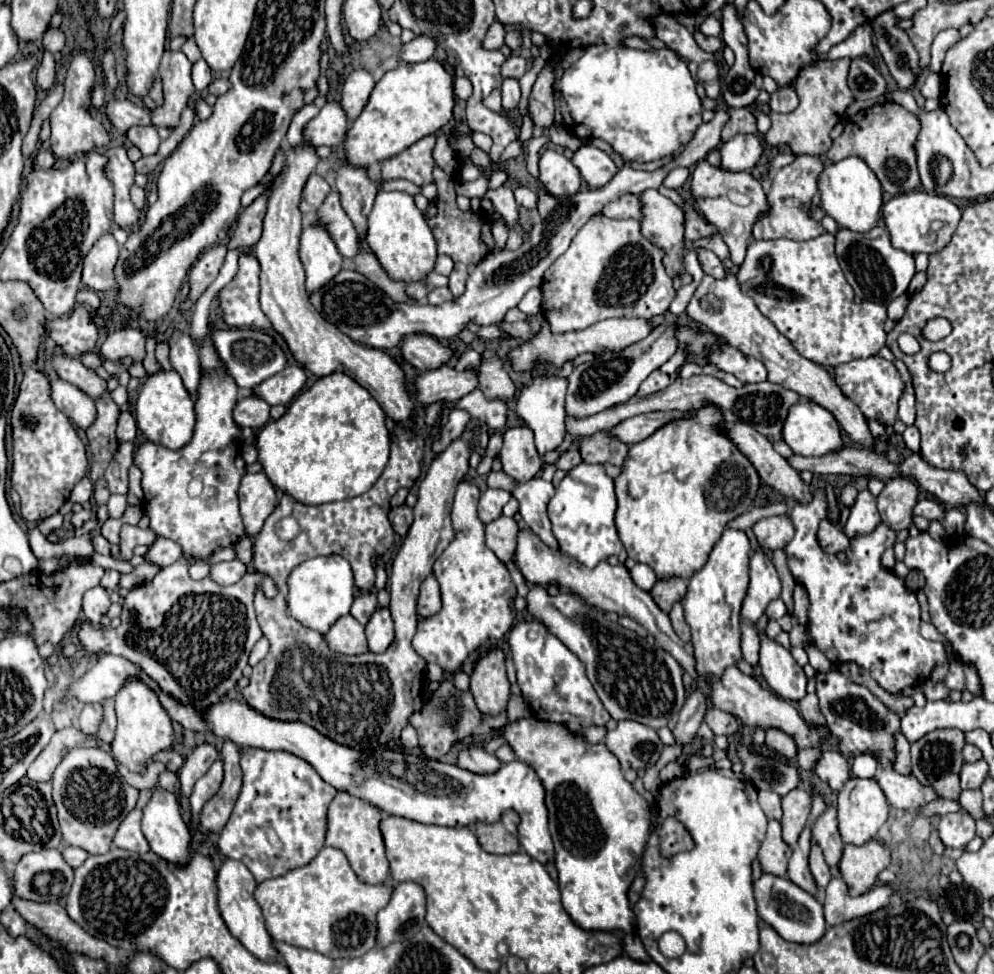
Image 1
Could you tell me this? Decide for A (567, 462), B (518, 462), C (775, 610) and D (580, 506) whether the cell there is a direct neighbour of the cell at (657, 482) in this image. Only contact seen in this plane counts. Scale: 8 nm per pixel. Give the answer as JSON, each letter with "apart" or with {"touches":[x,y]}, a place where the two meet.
{"A":"apart","B":"apart","C":"apart","D":{"touches":[614,515]}}

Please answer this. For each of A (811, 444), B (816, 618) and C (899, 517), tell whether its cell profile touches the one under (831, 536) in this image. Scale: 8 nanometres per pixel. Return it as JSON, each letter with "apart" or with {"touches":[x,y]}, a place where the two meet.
{"A":"apart","B":{"touches":[818,540]},"C":"apart"}

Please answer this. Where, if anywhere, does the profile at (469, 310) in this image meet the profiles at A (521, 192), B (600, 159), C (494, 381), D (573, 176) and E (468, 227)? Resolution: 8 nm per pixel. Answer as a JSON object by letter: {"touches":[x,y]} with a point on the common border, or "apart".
{"A":{"touches":[537,201]},"B":{"touches":[604,184]},"C":"apart","D":{"touches":[560,196]},"E":{"touches":[479,261]}}

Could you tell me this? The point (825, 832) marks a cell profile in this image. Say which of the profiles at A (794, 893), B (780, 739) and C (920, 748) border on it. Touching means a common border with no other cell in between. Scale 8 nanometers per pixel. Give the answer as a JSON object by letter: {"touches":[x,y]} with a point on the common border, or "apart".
{"A":"apart","B":"apart","C":"apart"}

